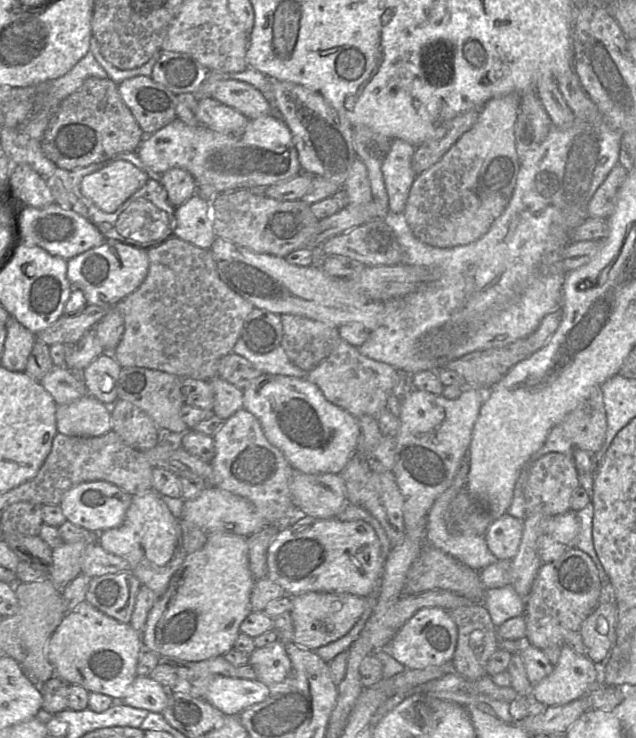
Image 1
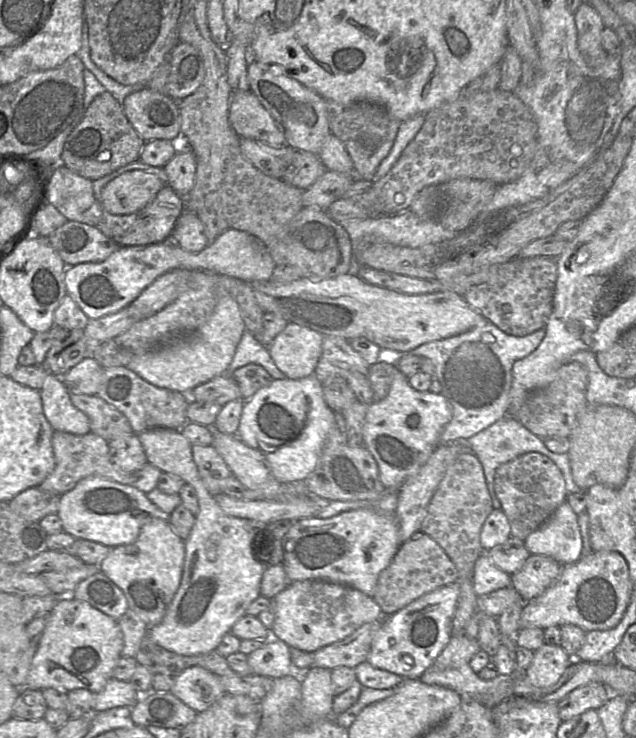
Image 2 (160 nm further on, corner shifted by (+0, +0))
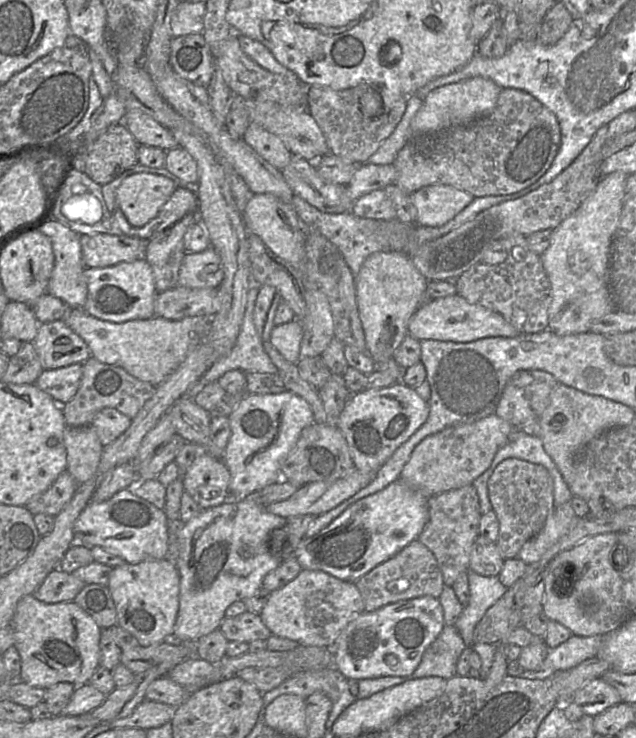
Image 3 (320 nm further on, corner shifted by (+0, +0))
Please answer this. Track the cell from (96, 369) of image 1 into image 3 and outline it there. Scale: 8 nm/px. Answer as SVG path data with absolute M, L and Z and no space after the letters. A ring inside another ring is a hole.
M72 364L43 370L35 384L60 405L69 402L76 394L82 377L82 364Z

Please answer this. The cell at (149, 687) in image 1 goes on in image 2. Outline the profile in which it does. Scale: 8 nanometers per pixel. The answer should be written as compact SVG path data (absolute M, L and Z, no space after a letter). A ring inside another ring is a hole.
M109 679L104 688L94 693L93 712L128 706L132 707L139 701L139 693L130 681Z

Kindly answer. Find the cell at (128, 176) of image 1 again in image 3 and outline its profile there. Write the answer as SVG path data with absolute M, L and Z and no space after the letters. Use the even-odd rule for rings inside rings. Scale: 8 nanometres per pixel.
M133 174L118 187L116 201L127 221L134 227L142 227L158 214L176 187L172 180L161 175Z

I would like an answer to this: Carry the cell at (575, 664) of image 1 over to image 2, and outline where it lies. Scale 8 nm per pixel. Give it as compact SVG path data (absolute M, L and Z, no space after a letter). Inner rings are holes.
M543 644L533 653L533 659L524 673L527 680L536 687L556 684L571 663L578 660L559 645Z

